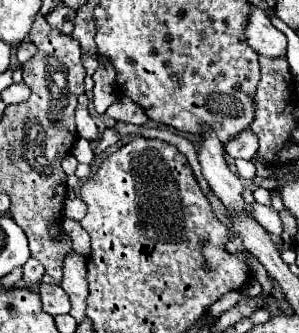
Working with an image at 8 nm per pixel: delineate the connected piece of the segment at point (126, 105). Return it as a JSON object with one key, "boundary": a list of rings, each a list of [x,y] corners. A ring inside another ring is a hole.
{"boundary":[[[119,96],[119,100],[115,100],[107,114],[117,120],[117,122],[125,122],[125,124],[145,124],[147,122],[147,116],[143,112],[143,108],[139,108],[137,104],[133,104],[133,100],[125,98],[125,96]]]}

